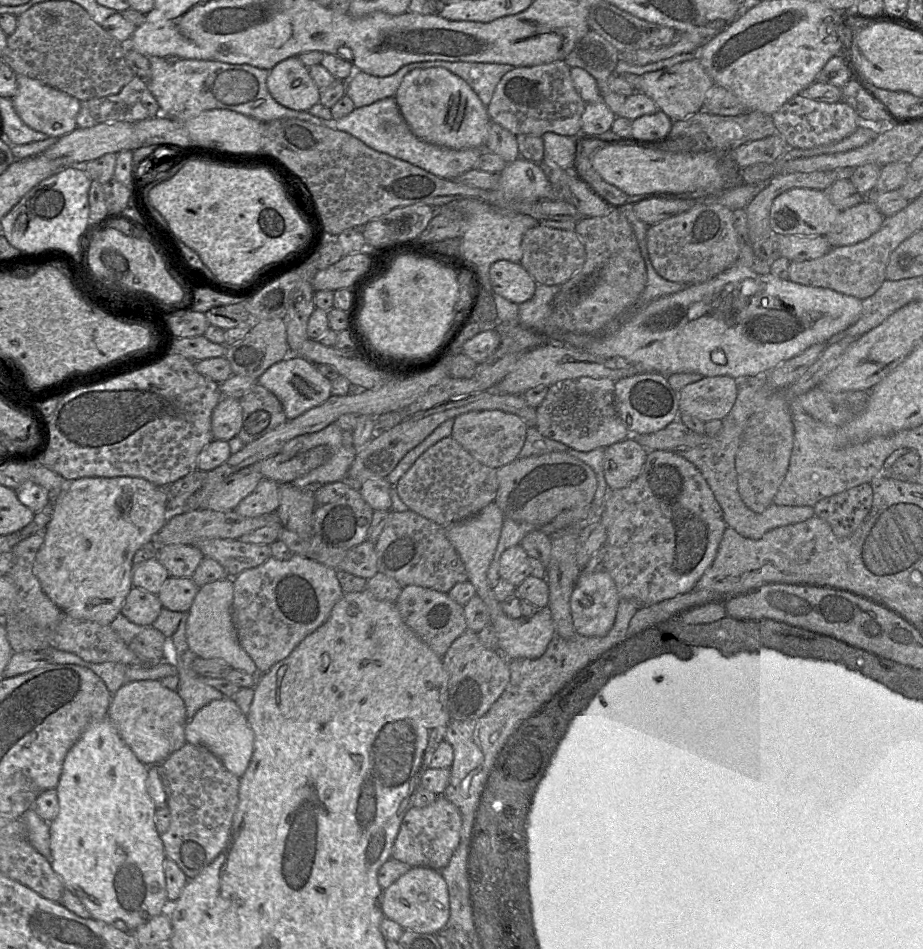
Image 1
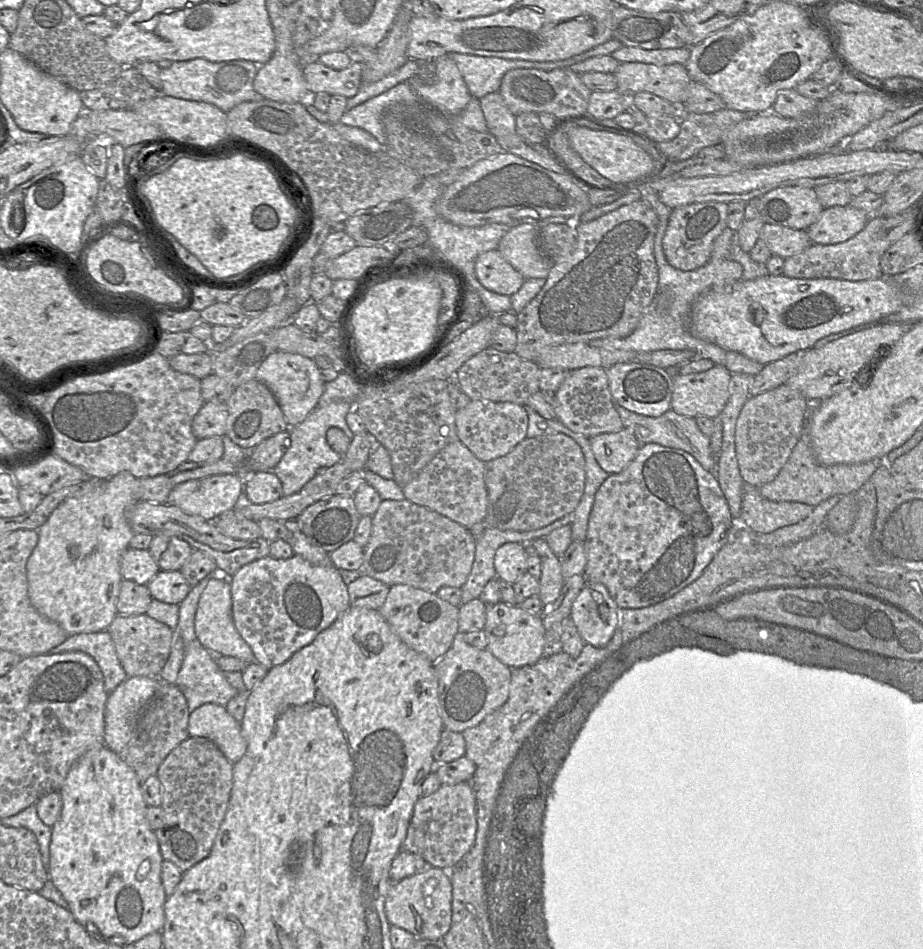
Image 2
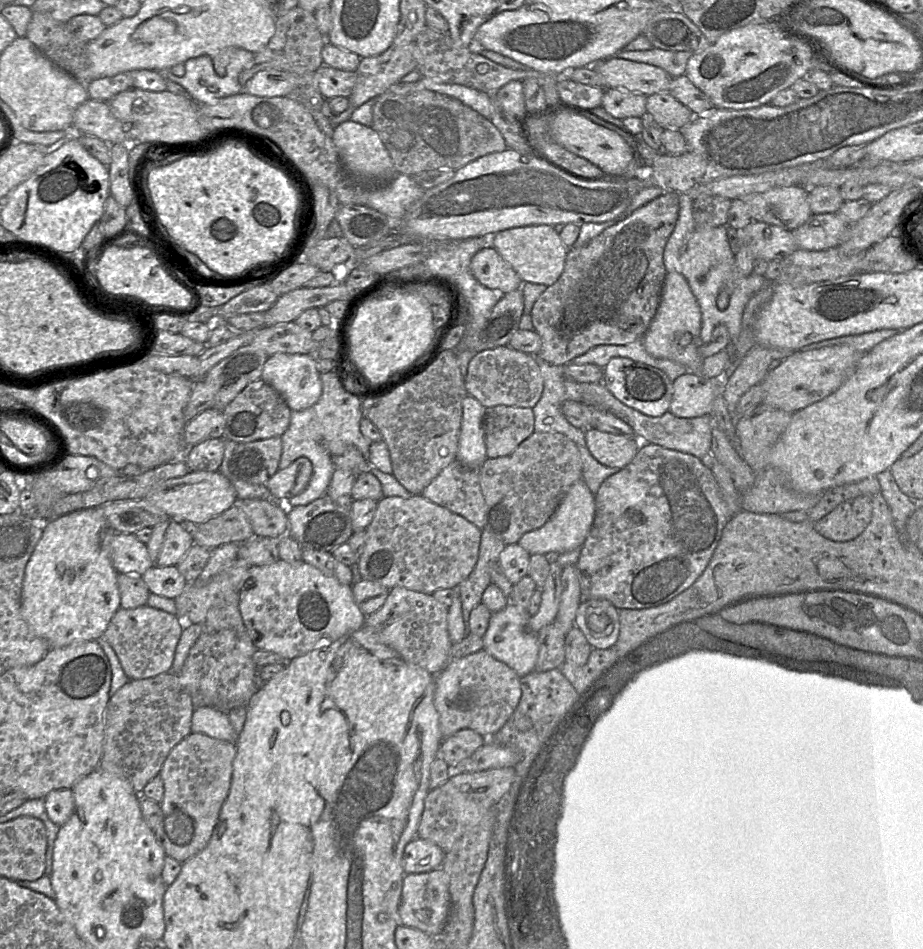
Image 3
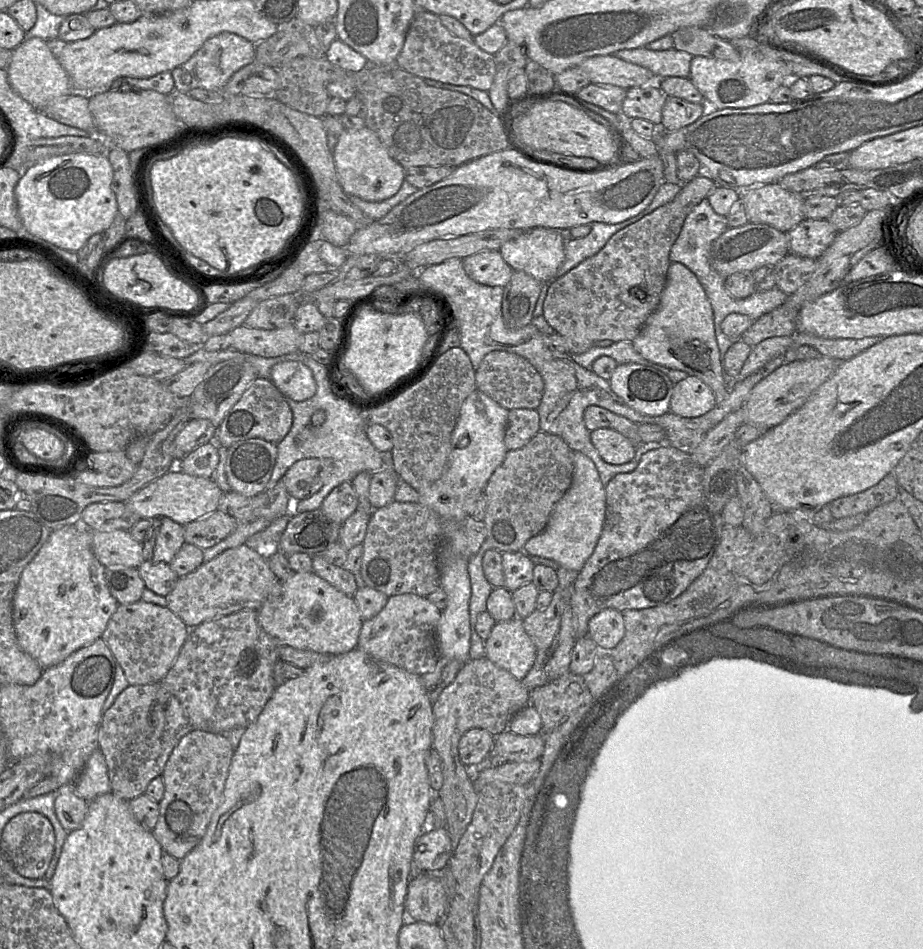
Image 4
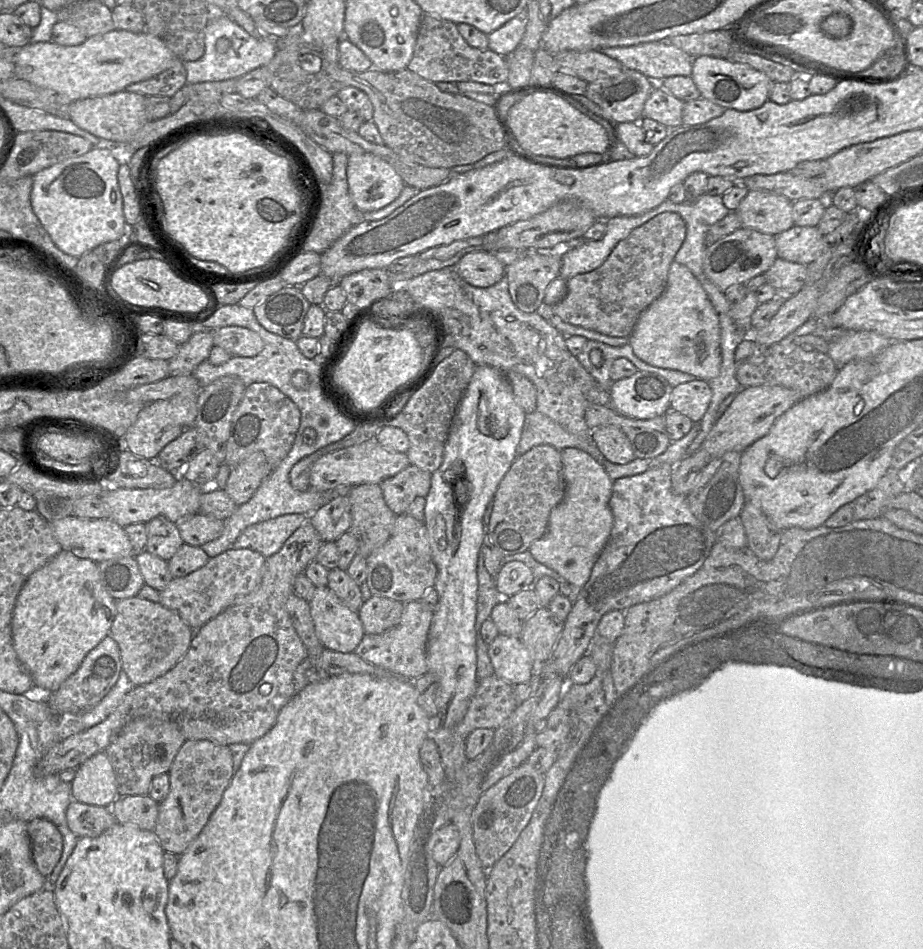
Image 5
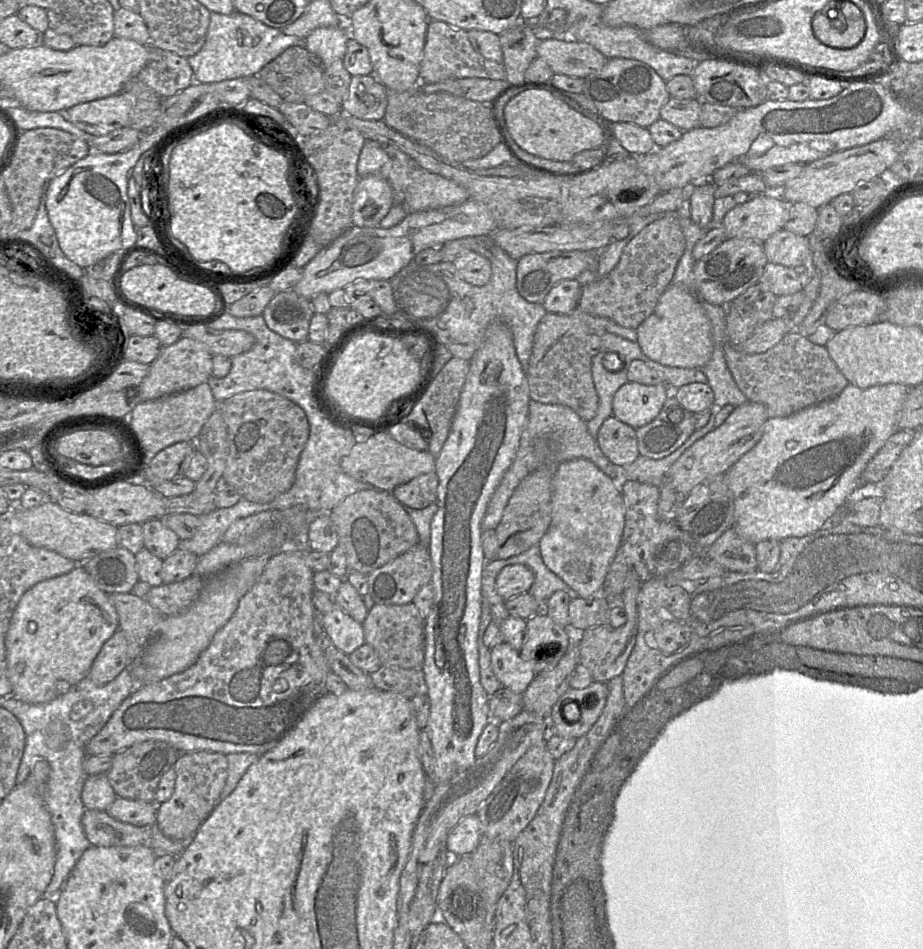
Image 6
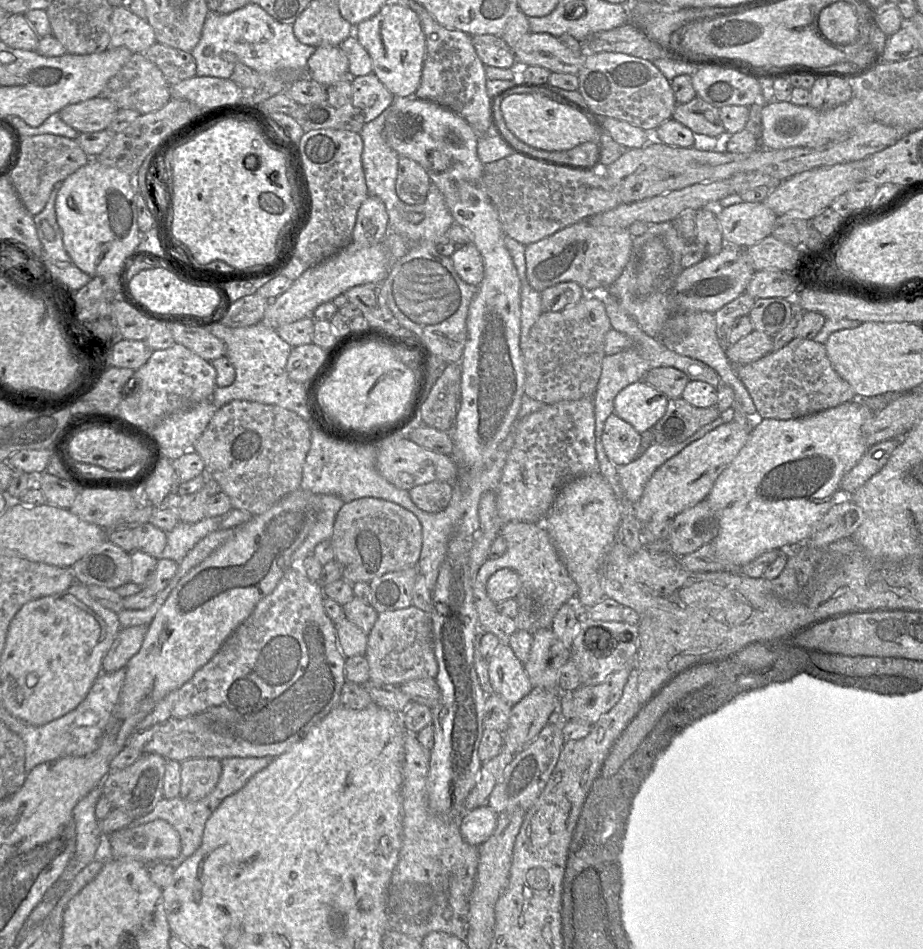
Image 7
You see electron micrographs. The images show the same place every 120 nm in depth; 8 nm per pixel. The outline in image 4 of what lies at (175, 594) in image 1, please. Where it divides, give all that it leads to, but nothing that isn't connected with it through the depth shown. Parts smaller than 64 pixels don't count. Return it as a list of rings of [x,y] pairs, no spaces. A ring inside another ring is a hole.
[[[144,560],[137,569],[145,588],[160,596],[167,596],[179,580],[170,565],[165,562],[153,563]]]

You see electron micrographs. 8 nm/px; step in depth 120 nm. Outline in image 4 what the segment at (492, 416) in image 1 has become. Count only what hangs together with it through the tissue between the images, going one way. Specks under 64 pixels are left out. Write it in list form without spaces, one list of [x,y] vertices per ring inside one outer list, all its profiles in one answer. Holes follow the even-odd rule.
[[[536,409],[508,410],[504,436],[506,449],[512,451],[521,448],[539,431],[539,415]]]

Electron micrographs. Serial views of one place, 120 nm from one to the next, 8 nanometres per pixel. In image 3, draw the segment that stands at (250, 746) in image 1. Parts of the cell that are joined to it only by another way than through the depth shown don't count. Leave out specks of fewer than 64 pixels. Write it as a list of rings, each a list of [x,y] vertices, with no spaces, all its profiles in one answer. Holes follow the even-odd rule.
[[[208,706],[194,709],[191,718],[191,732],[206,734],[228,742],[236,742],[238,737],[227,712]]]

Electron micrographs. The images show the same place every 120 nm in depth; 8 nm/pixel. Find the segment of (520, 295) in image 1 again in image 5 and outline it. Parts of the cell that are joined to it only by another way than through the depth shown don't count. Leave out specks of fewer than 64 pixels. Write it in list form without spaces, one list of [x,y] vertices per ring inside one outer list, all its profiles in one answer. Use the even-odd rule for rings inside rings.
[[[475,251],[464,255],[457,263],[459,275],[467,283],[478,288],[489,288],[506,274],[506,266],[488,251]]]

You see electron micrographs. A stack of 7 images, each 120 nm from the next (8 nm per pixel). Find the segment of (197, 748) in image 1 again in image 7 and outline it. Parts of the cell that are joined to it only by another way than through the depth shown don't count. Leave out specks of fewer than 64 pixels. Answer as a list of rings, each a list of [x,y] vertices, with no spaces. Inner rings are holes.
[[[193,758],[181,763],[181,785],[179,796],[197,801],[207,796],[216,786],[222,772],[219,759]]]

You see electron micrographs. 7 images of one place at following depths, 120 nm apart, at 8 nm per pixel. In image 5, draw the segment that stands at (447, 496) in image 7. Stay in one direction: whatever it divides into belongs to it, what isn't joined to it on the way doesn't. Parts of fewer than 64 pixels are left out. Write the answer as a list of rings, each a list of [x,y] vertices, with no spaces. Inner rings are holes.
[[[410,465],[379,485],[387,506],[396,515],[406,513],[416,497],[426,497],[431,486],[431,473]]]

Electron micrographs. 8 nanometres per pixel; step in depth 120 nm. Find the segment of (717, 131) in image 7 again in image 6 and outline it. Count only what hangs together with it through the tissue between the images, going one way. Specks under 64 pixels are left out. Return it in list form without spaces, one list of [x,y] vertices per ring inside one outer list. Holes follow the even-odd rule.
[[[671,97],[660,110],[660,119],[668,121],[682,131],[700,126],[702,101],[695,99],[678,99]]]

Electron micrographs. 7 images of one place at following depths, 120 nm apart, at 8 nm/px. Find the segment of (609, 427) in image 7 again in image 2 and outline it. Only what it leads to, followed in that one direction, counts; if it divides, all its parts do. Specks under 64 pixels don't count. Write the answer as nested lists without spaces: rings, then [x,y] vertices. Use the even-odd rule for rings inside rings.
[[[626,429],[597,434],[589,438],[589,443],[596,462],[609,475],[625,469],[641,445]]]

